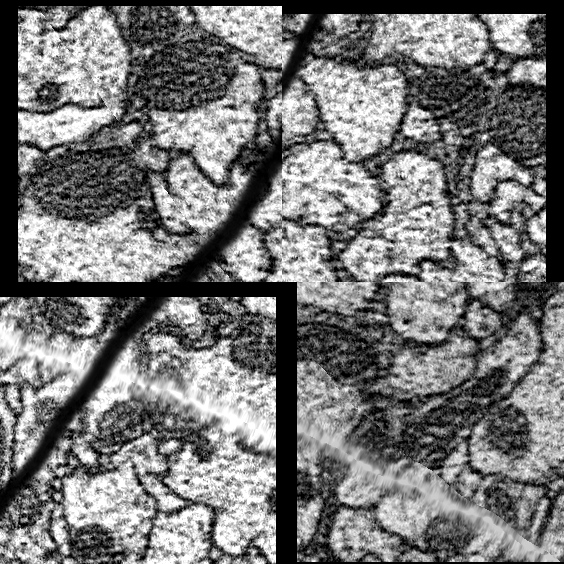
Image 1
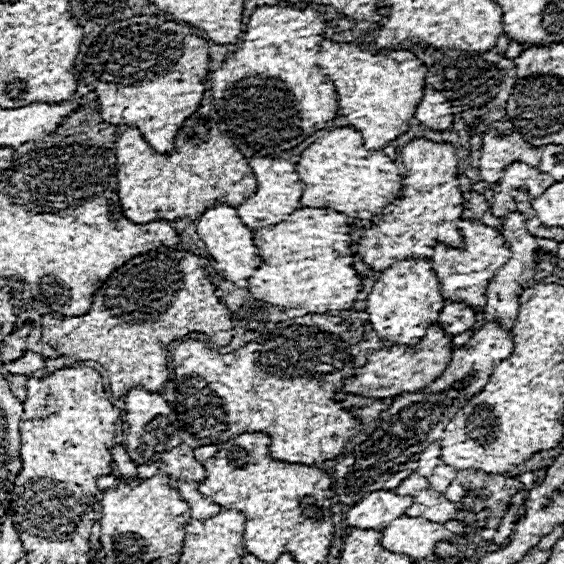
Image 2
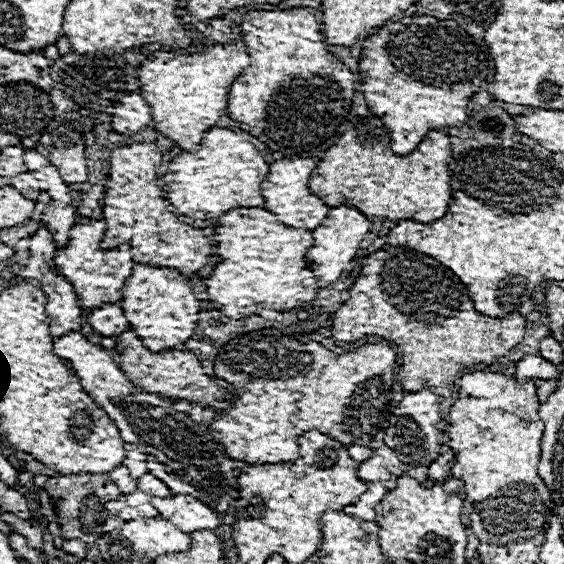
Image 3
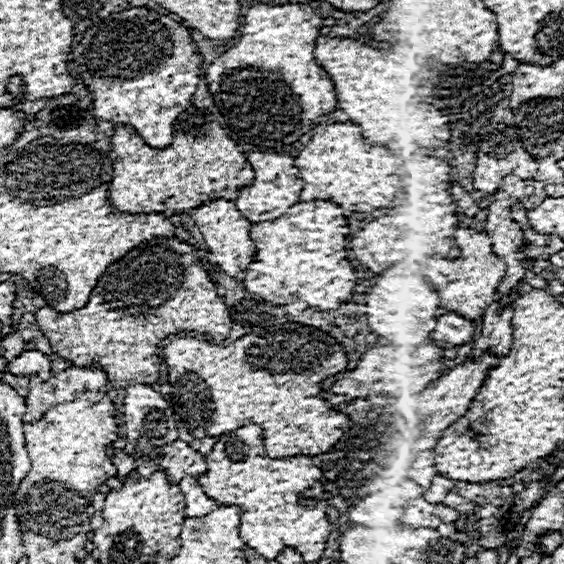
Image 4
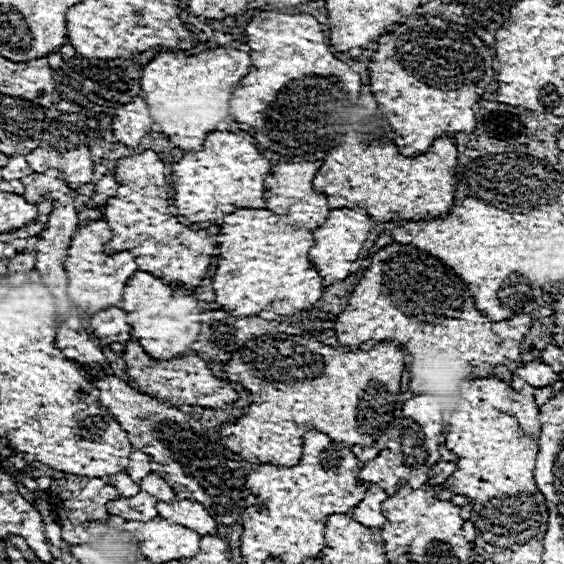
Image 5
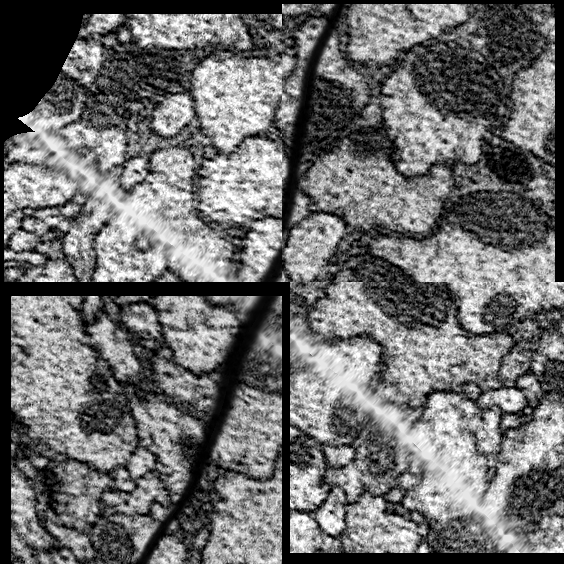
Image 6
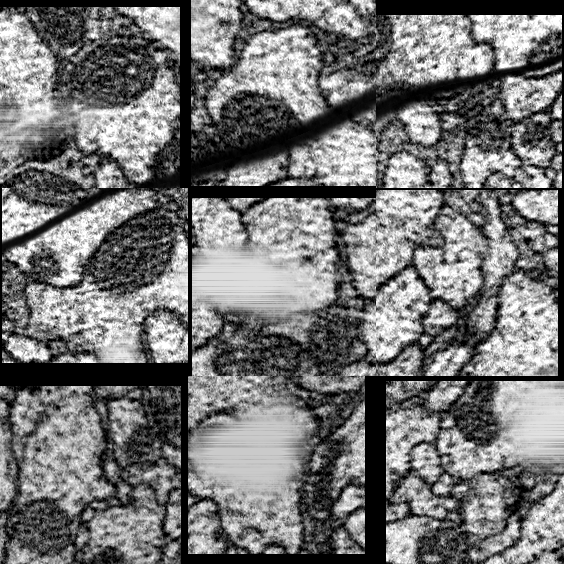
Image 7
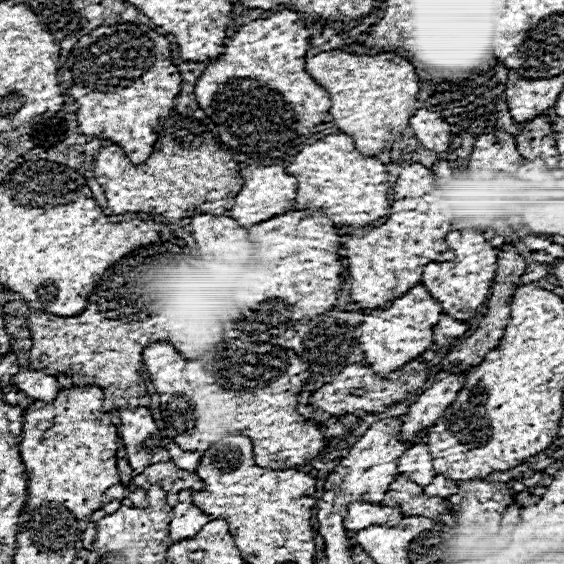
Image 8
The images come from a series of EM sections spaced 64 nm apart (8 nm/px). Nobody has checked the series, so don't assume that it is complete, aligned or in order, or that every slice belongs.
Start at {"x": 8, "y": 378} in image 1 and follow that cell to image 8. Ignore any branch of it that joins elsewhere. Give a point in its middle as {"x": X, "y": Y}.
{"x": 37, "y": 386}

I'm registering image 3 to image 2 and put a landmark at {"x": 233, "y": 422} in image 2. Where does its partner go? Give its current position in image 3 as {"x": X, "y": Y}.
{"x": 330, "y": 422}

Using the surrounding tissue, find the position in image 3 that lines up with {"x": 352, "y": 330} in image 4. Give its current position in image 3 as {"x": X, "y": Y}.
{"x": 212, "y": 337}

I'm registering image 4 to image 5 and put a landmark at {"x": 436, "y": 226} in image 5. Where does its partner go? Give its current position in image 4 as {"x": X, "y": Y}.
{"x": 128, "y": 218}

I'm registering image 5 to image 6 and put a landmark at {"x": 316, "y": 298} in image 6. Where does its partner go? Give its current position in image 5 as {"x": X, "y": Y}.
{"x": 341, "y": 312}

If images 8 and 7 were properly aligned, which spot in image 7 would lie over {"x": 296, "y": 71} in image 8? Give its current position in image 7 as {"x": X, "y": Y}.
{"x": 308, "y": 92}

